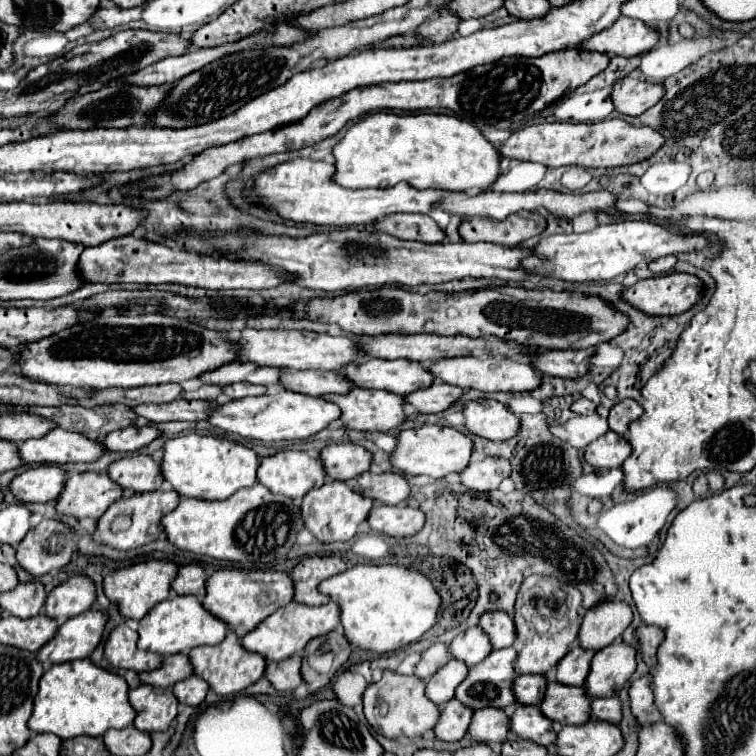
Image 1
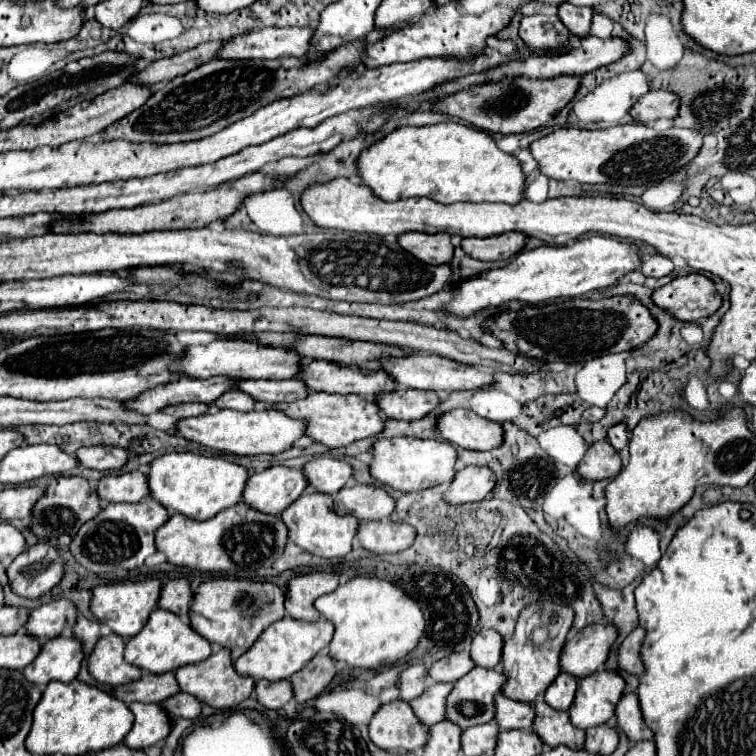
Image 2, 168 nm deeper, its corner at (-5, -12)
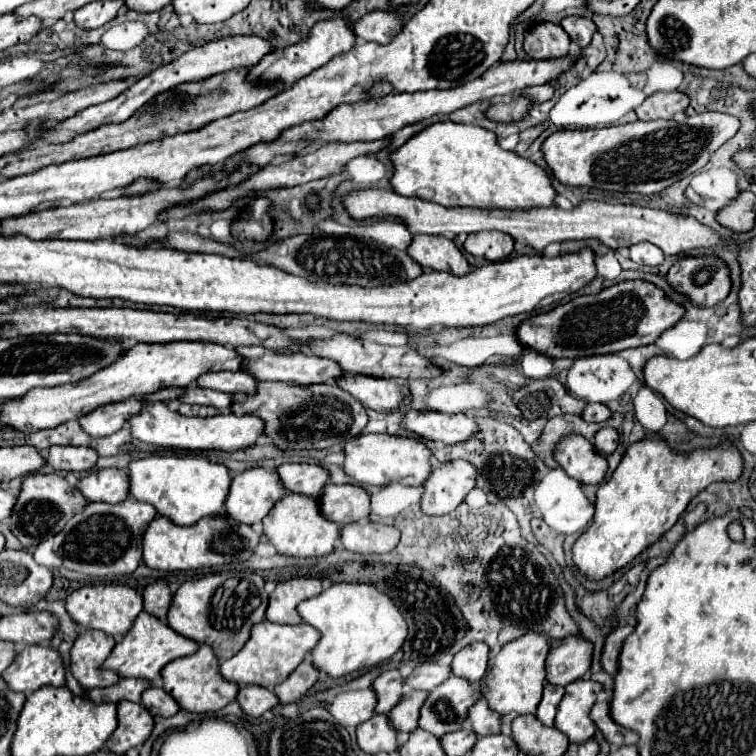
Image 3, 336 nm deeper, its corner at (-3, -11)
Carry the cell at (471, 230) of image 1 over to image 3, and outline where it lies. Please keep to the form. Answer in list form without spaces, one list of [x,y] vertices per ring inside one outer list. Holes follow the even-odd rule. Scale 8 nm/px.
[[[477,231],[465,241],[465,251],[477,259],[501,261],[513,253],[515,241],[501,231]]]

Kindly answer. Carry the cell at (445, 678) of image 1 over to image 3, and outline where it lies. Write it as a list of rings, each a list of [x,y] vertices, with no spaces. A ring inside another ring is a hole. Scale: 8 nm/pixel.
[[[413,689],[403,691],[401,701],[387,715],[387,719],[395,731],[411,733],[417,729],[417,711],[421,709],[425,695],[427,695],[425,691],[413,691]]]

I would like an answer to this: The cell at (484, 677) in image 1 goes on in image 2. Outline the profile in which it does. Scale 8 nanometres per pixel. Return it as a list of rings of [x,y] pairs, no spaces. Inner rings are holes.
[[[473,668],[467,676],[455,682],[447,700],[447,720],[469,728],[495,720],[495,696],[507,684],[503,670]]]

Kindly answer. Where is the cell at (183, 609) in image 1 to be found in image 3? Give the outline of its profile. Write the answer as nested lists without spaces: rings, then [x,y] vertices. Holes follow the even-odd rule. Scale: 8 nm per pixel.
[[[141,611],[137,615],[137,619],[133,621],[133,627],[123,635],[123,641],[119,641],[113,647],[113,651],[109,653],[109,657],[105,659],[101,669],[115,671],[119,677],[139,677],[139,679],[145,679],[153,685],[159,685],[161,683],[159,673],[169,661],[179,659],[179,657],[187,657],[187,655],[195,653],[197,649],[199,649],[197,643],[175,633],[171,627],[167,627],[167,623],[161,623],[157,617]]]

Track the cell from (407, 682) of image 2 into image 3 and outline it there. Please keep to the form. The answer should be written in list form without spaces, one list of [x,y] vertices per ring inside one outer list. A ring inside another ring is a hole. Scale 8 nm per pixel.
[[[385,671],[373,681],[371,687],[377,695],[375,713],[385,715],[397,705],[397,699],[401,699],[401,685],[403,685],[403,677],[399,675],[399,671]]]

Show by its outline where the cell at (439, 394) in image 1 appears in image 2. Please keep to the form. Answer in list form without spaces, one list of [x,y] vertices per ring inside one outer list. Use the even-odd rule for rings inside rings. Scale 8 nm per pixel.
[[[395,390],[377,396],[377,404],[389,418],[421,420],[441,404],[441,398],[435,392],[425,390]]]

